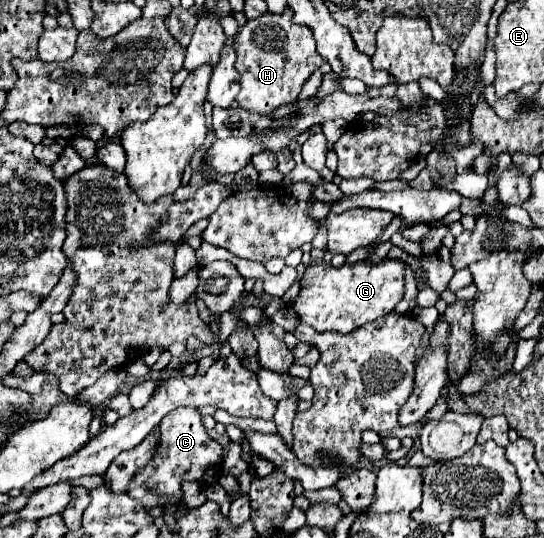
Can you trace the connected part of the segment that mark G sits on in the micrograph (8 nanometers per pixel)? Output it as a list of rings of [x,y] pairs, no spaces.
[[[387,258],[379,264],[357,262],[353,266],[343,264],[341,268],[329,262],[309,266],[301,278],[301,292],[293,302],[293,310],[301,322],[317,332],[349,334],[367,322],[383,318],[399,304],[405,294],[405,268],[407,264]]]

